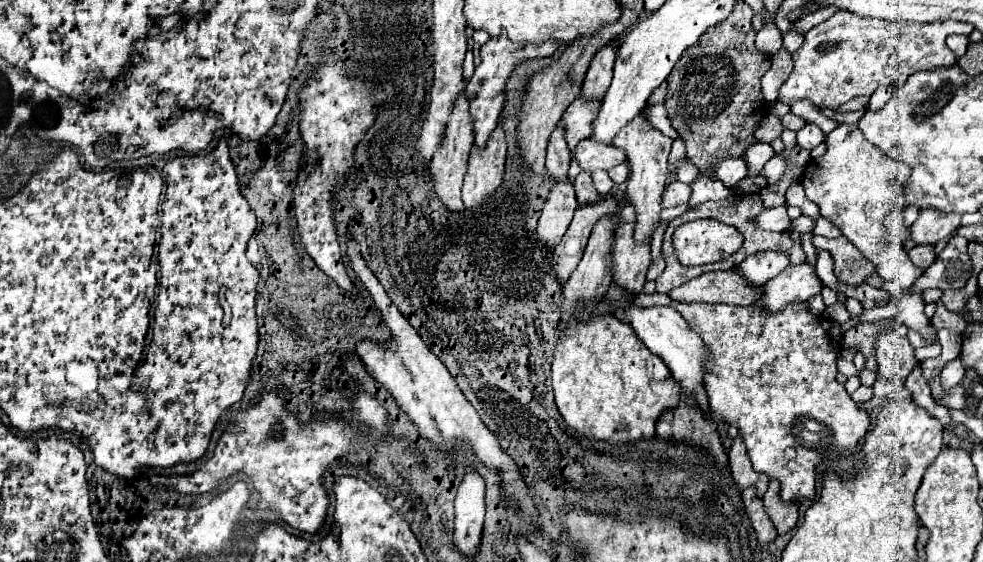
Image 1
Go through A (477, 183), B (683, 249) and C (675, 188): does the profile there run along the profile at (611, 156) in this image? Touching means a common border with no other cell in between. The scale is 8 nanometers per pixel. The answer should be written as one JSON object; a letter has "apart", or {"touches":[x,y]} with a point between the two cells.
{"A":"apart","B":"apart","C":"apart"}

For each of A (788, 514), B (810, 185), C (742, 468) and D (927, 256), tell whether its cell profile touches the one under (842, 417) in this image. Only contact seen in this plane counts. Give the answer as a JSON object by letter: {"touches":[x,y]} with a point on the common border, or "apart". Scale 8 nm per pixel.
{"A":{"touches":[779,492]},"B":{"touches":[898,311]},"C":{"touches":[750,458]},"D":"apart"}

